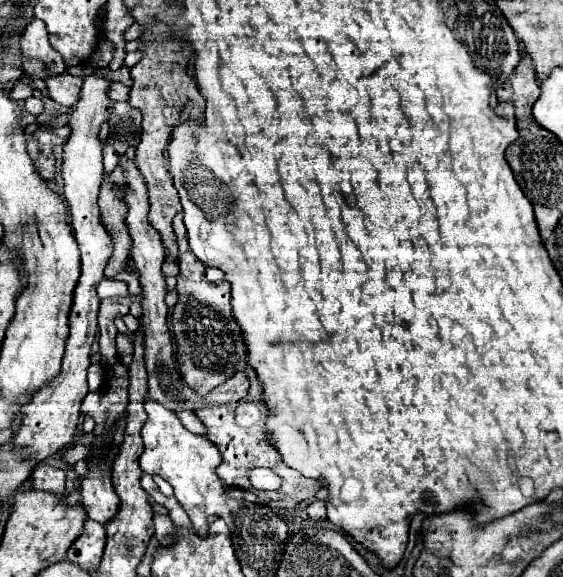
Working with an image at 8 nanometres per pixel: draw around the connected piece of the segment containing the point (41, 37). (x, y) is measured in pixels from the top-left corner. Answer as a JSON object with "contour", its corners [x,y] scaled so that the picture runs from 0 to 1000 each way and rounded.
{"contour":[[[57,31],[53,45],[46,45],[46,52],[39,55],[36,83],[43,97],[71,101],[89,118],[92,128],[110,128],[117,121],[110,97],[85,73],[85,55],[82,55],[78,38],[67,31]]]}

